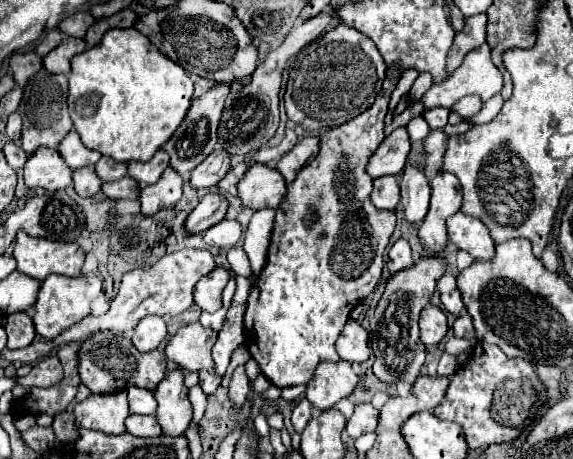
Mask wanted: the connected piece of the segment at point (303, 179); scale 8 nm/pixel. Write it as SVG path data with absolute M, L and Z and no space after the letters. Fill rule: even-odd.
M394 65L394 69L388 69L382 91L376 95L376 101L370 109L336 129L322 131L318 157L298 173L296 183L288 185L286 197L274 209L276 215L270 237L268 261L250 289L248 309L244 315L244 331L250 355L258 361L260 371L270 379L270 383L280 389L292 385L306 385L320 361L340 359L334 343L342 333L344 323L350 319L350 311L374 291L382 277L384 251L388 245L388 237L396 227L396 215L392 211L382 211L372 205L372 179L366 173L366 165L374 155L374 149L378 149L378 145L384 141L384 119L388 113L390 93L396 89L398 79L400 69L398 65ZM310 195L314 195L312 207L318 213L318 221L312 229L306 229L302 225L302 217L304 207L310 205Z

